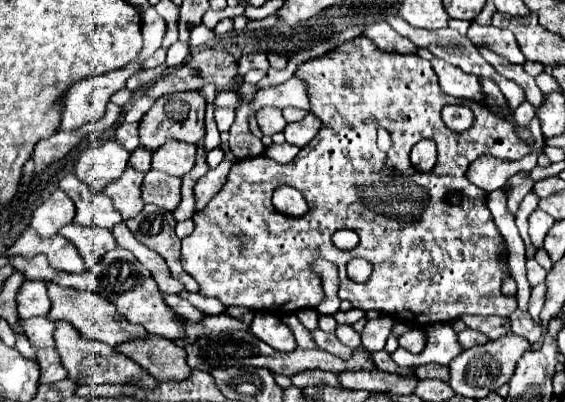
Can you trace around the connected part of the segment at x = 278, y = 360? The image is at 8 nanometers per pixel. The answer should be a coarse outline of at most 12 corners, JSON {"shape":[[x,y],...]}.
{"shape":[[249,332],[205,334],[185,346],[191,370],[261,366],[293,376],[373,368],[323,352],[275,352]]}

